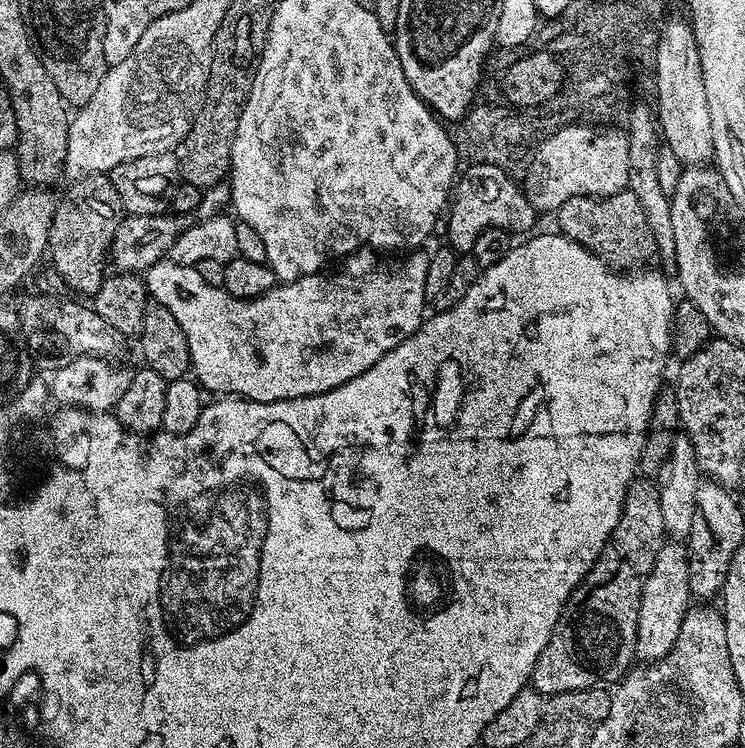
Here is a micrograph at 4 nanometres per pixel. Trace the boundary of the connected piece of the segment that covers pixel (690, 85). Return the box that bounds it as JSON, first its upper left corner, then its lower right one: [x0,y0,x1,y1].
[654,20,712,166]

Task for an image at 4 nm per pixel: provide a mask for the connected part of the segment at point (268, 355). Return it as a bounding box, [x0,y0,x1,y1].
[146,246,429,402]

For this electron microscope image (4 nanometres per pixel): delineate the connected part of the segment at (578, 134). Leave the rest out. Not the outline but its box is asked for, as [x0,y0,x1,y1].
[522,124,630,213]

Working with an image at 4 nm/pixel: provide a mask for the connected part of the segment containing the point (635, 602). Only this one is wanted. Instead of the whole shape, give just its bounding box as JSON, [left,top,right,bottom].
[531,551,641,698]

